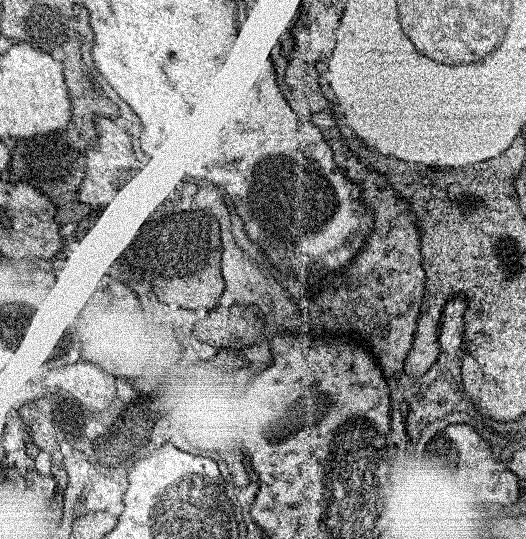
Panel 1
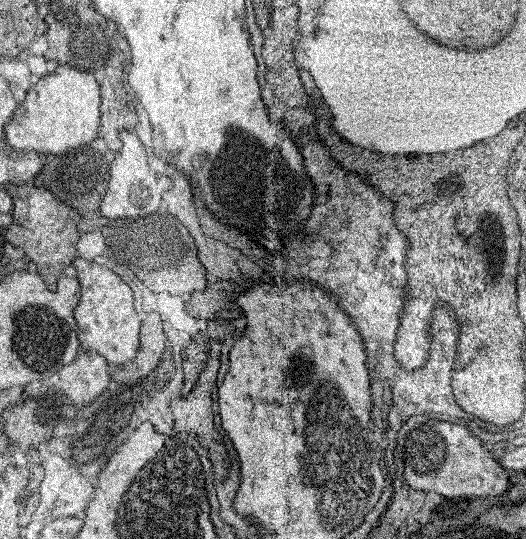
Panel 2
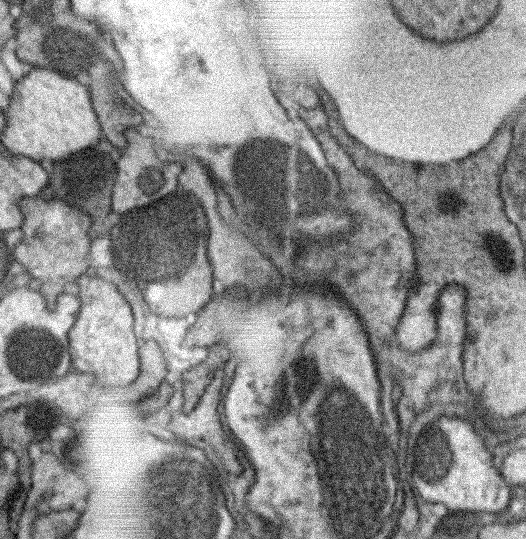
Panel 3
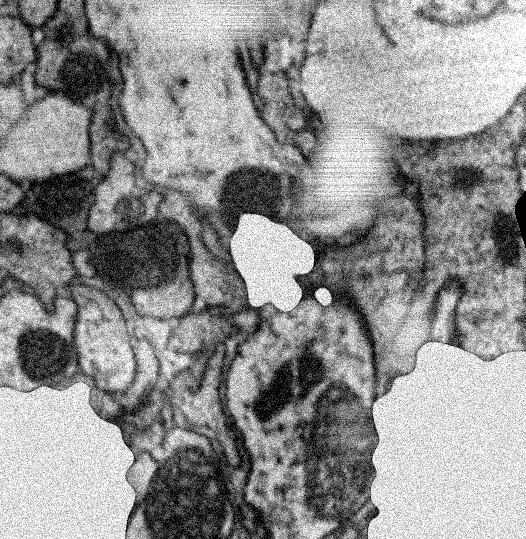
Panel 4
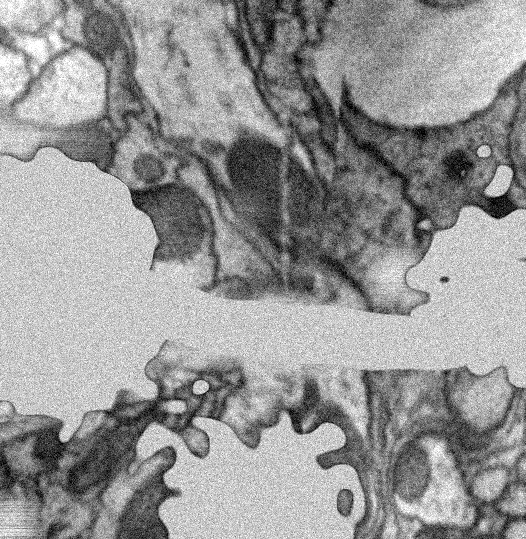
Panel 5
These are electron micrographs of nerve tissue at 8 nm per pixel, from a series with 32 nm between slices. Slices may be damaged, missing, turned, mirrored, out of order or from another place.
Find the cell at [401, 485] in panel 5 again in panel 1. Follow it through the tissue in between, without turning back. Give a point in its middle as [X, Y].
[458, 463]

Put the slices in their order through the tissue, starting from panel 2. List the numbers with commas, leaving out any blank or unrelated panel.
2, 5, 3, 4, 1

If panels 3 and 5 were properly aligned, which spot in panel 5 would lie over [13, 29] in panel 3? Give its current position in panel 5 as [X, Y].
[59, 7]

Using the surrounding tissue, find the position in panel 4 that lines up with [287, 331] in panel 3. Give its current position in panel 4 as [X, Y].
[298, 324]

